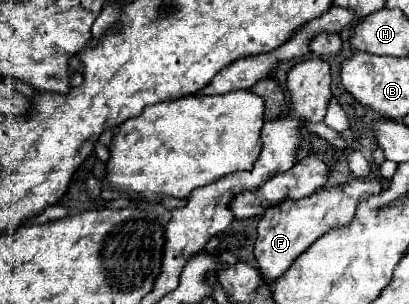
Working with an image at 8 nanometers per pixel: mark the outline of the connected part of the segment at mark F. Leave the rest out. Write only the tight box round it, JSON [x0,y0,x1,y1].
[255,179,381,285]

